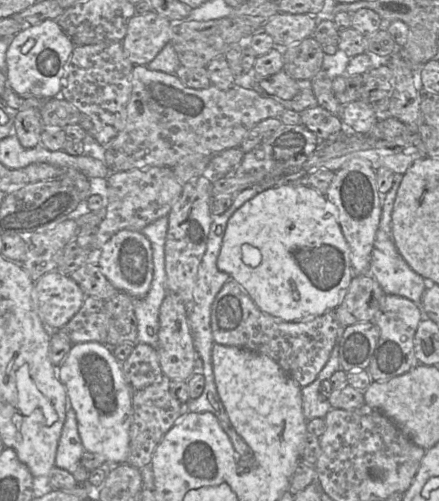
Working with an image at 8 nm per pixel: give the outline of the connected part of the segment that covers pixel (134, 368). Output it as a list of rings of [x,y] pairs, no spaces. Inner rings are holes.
[[[136,343],[129,357],[120,363],[123,377],[133,393],[164,376],[157,350],[145,343]]]

